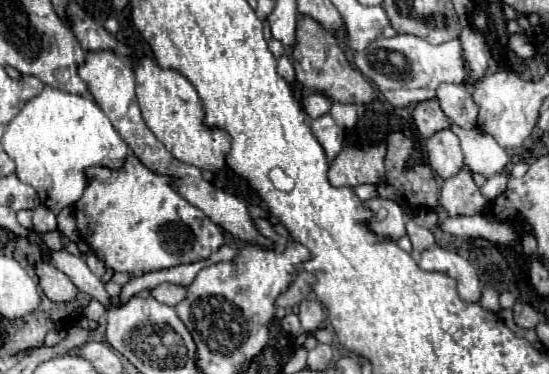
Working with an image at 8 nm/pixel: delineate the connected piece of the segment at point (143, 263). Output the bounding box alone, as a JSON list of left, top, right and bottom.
[74,156,224,276]

